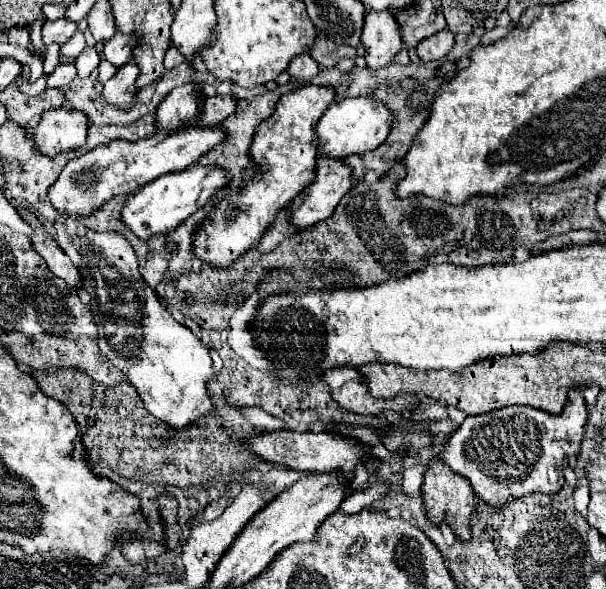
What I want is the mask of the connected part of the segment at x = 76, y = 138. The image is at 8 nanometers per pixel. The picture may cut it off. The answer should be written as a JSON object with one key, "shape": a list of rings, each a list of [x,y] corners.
{"shape":[[[48,110],[36,128],[28,128],[36,150],[54,156],[70,152],[86,142],[88,116],[80,110]]]}

